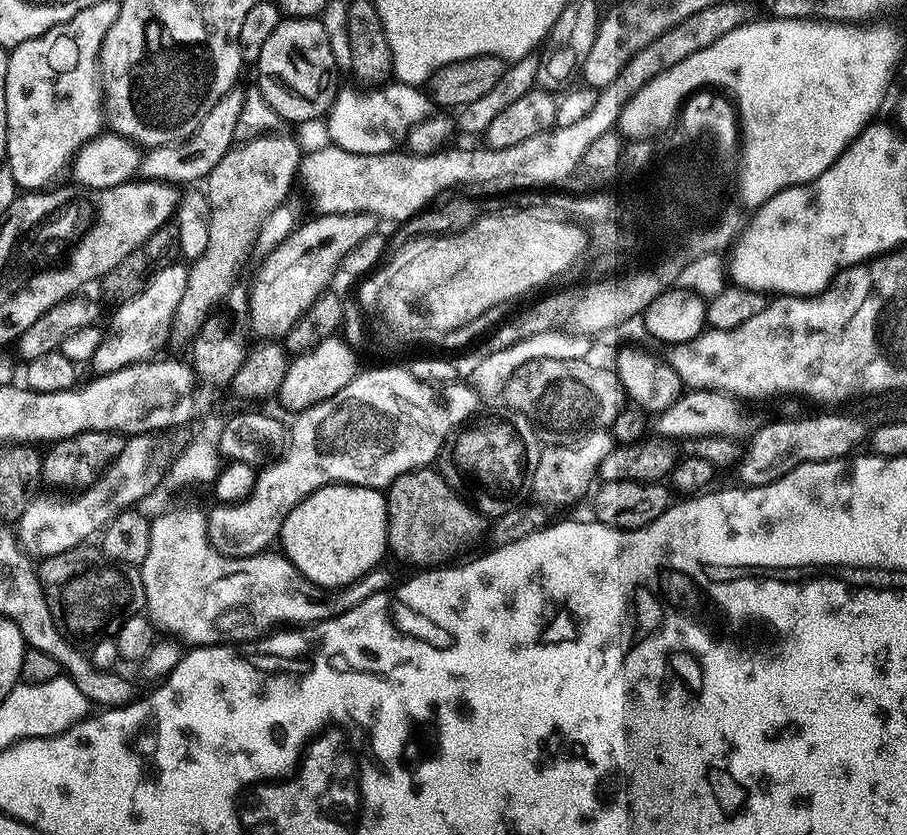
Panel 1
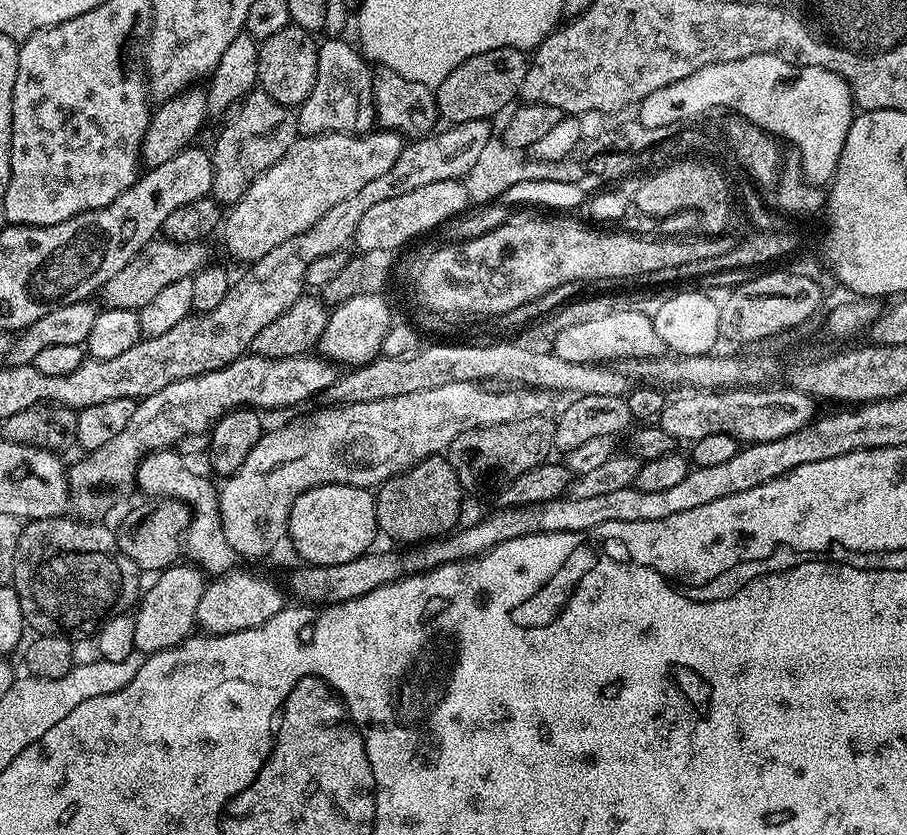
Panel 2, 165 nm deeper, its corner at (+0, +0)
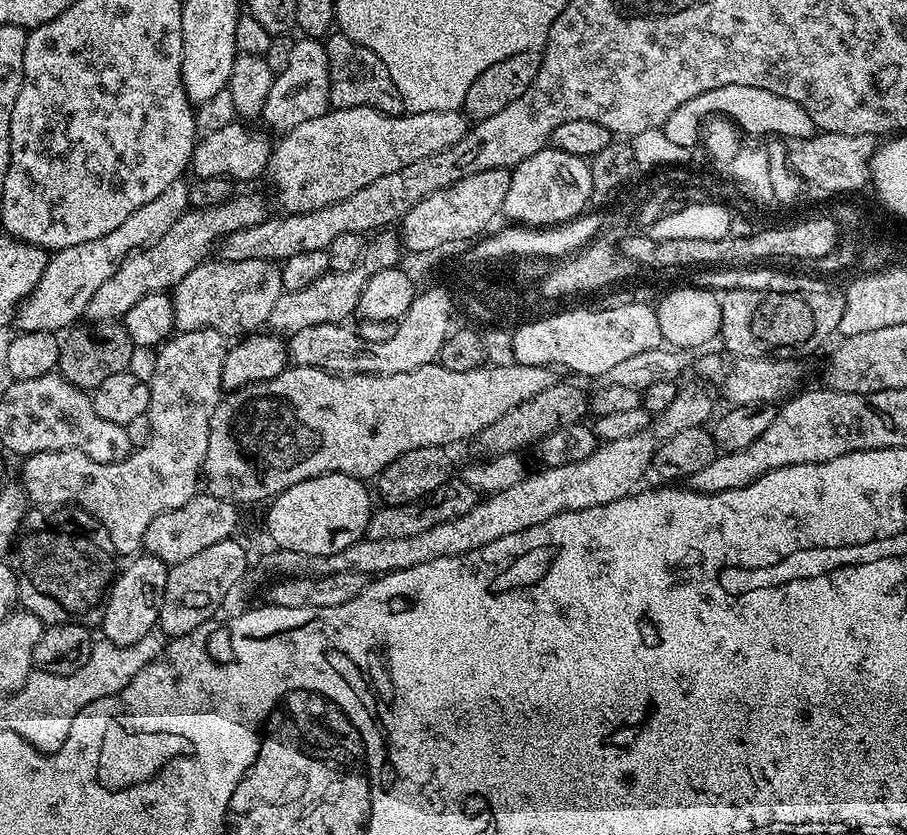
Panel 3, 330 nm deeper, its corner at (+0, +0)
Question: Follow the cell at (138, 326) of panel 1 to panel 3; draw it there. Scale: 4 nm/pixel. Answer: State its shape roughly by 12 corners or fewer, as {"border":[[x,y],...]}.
{"border":[[209,258],[171,289],[175,331],[255,333],[275,260]]}

